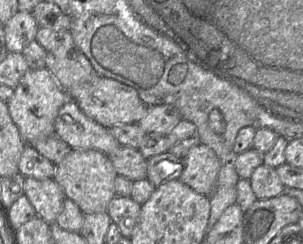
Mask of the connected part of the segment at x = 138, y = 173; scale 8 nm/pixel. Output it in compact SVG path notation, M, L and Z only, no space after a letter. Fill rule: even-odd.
M121 145L107 156L119 176L132 181L147 178L148 159L138 149Z

